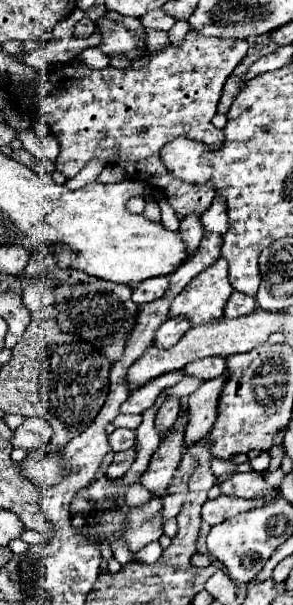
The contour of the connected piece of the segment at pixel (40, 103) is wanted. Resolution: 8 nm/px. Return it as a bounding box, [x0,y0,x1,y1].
[18,31,250,177]

